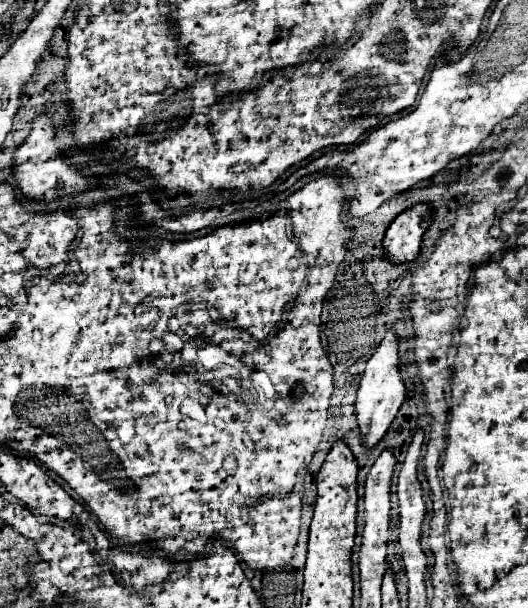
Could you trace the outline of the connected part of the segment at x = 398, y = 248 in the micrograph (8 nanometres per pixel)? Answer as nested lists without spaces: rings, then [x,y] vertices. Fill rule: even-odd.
[[[416,204],[402,212],[386,230],[382,240],[384,258],[392,264],[412,262],[420,252],[420,240],[434,220],[434,210],[428,204]]]

